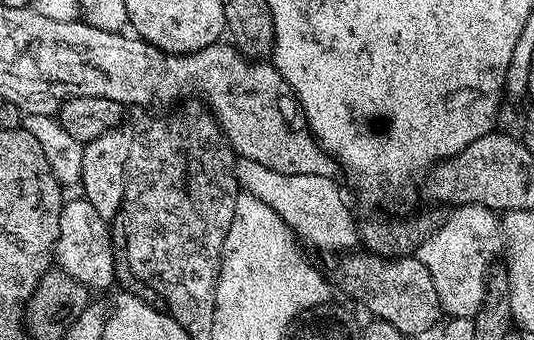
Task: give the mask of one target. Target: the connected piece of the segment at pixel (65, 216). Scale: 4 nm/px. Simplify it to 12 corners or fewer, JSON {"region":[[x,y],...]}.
{"region":[[66,199],[56,267],[88,289],[117,276],[112,242],[97,240],[90,200]]}

